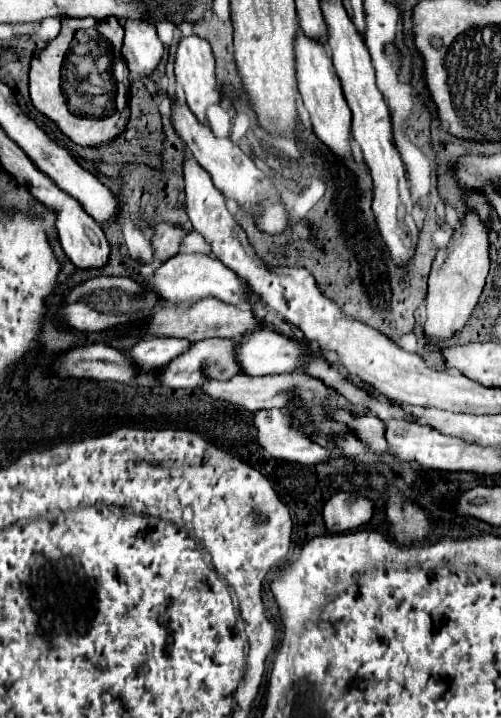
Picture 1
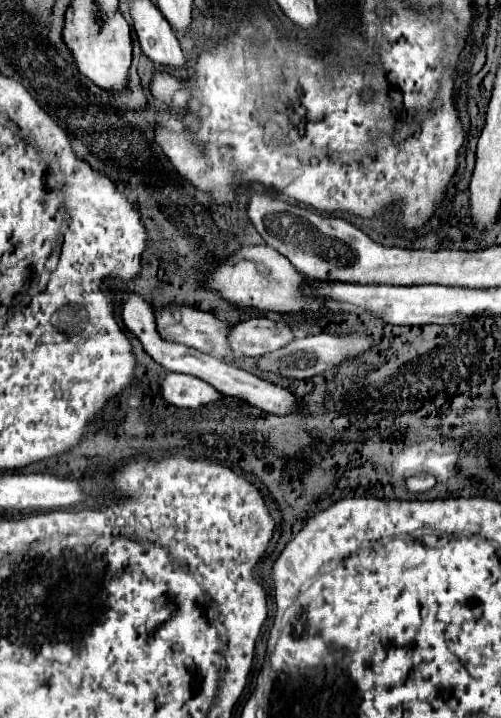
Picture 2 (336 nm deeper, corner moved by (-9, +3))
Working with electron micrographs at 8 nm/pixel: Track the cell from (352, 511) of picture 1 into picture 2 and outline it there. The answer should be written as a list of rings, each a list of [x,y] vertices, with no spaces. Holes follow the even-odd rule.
[[[410,477],[410,481],[406,481],[406,487],[410,491],[426,491],[430,487],[434,487],[434,477]]]

